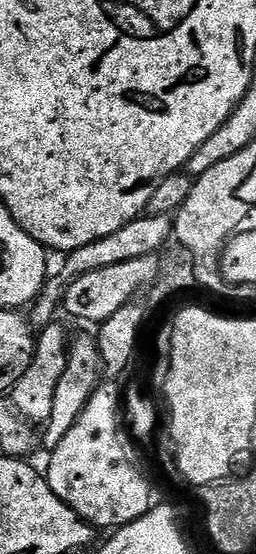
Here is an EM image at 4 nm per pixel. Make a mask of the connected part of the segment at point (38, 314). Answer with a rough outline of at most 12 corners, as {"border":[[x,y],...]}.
{"border":[[145,214],[63,256],[31,304],[34,331],[55,322],[69,283],[94,269],[156,255],[171,215]]}

